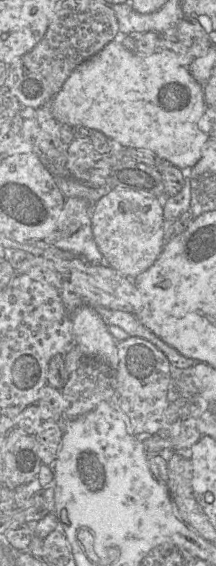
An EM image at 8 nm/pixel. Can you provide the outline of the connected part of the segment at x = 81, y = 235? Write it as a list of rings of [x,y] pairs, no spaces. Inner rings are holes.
[[[91,221],[81,226],[73,235],[52,241],[52,245],[62,251],[82,257],[89,263],[101,264],[104,262],[104,257],[94,240]]]

